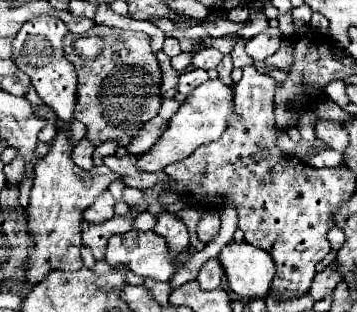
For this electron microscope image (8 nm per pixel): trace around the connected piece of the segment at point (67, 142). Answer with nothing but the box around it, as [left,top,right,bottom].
[25,121,125,283]

